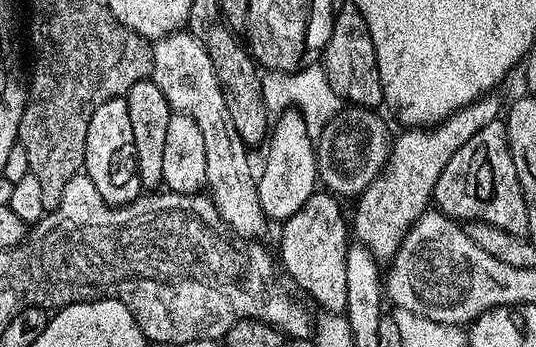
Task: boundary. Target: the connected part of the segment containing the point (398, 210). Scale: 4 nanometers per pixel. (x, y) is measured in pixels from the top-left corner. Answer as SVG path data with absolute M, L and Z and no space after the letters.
M489 94L479 102L463 109L459 114L441 123L438 130L427 131L409 127L390 144L386 171L370 187L361 192L356 204L356 217L351 217L350 228L355 239L363 244L377 262L391 261L402 246L406 234L414 222L429 207L428 199L434 196L434 189L446 162L471 136L478 134L482 126L501 115L500 100L496 94Z

